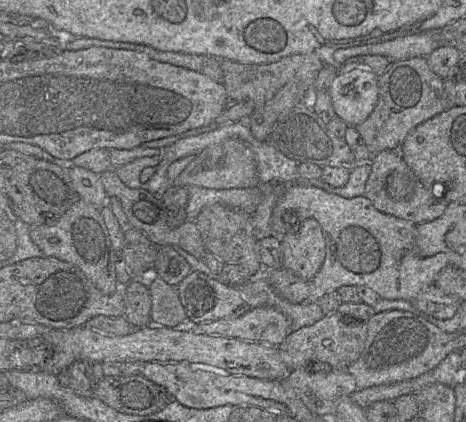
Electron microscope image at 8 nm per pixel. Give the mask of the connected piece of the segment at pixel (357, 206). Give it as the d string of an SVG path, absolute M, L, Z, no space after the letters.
M292 183L288 184L286 188L282 188L282 195L273 208L270 219L273 235L282 237L288 231L291 232L291 228L297 223L301 224L302 221L310 217L316 219L323 230L325 260L311 280L309 297L303 303L318 302L325 294L337 291L342 286L367 286L382 299L410 301L434 285L437 274L444 267L450 265L449 259L444 253L427 258L417 255L416 224L413 222L378 211L364 195L346 199L307 183Z

